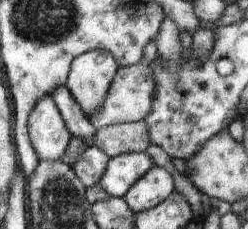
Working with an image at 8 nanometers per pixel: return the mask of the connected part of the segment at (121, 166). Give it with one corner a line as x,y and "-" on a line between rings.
146,152
121,154
110,158
99,183
110,196
122,198
154,166

